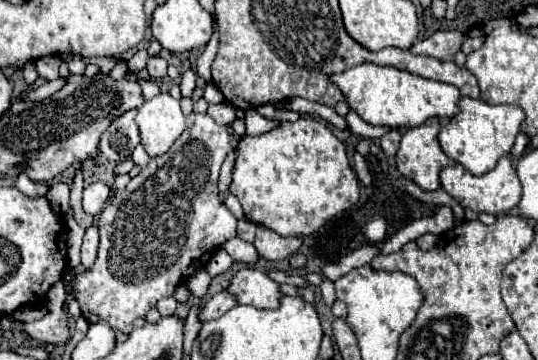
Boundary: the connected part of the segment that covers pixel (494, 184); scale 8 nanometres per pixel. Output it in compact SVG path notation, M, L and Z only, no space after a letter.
M503 156L499 160L499 164L491 172L487 172L483 176L473 176L461 164L447 166L445 170L441 170L441 184L443 184L443 190L449 196L453 196L463 208L471 208L475 212L487 212L487 214L493 214L493 216L509 212L521 200L521 182L519 182L517 170L511 164L509 156Z

